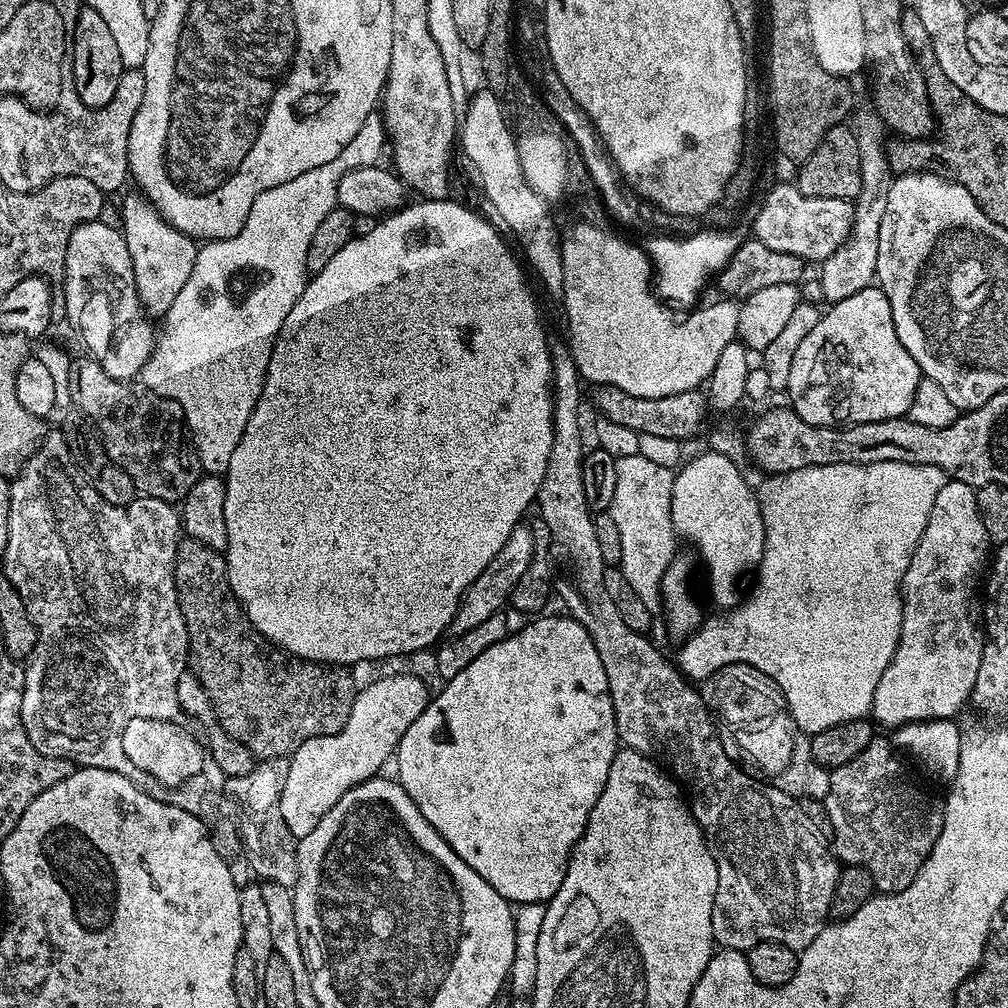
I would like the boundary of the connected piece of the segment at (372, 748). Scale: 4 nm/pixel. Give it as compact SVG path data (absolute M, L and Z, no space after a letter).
M400 672L397 676L384 676L373 684L368 684L359 689L354 698L354 706L350 710L350 718L346 718L346 726L338 730L338 734L310 738L298 746L298 750L292 753L288 762L286 774L286 786L282 788L282 818L290 834L297 838L310 834L318 822L328 811L336 805L338 798L346 794L354 786L371 780L381 775L380 767L391 761L396 754L396 748L402 742L402 734L410 730L414 718L426 710L430 699L430 691L424 685L420 676L411 676L408 672Z

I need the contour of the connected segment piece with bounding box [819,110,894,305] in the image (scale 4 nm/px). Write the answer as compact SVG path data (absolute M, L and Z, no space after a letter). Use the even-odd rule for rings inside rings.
M875 110L858 112L855 113L857 116L854 131L860 151L862 186L854 201L852 230L848 233L847 240L836 247L834 254L827 256L819 265L820 292L828 299L829 305L858 294L858 290L873 287L878 266L878 226L882 226L882 210L886 206L886 194L894 179L892 167L888 165L886 129L879 112Z

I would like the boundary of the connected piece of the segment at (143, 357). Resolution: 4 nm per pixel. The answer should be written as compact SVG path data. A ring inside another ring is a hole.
M98 219L77 225L66 248L62 293L66 296L67 323L72 324L77 338L84 343L83 351L97 360L110 378L135 381L156 346L158 332L155 327L152 329L153 321L140 305L138 290L134 286L134 262L130 262L130 250L121 229L104 226Z

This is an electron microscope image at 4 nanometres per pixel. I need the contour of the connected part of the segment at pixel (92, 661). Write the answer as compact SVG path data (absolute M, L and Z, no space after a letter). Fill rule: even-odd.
M56 430L56 432L49 431L45 435L44 441L38 446L36 453L16 473L11 485L10 526L6 534L6 546L2 550L2 556L4 556L2 570L10 578L14 590L18 590L22 602L26 602L26 614L30 614L30 618L38 630L38 642L34 646L31 656L28 657L24 668L24 693L22 694L22 710L20 711L22 726L26 730L34 750L38 750L50 758L69 760L73 766L101 768L102 770L110 770L114 774L122 774L126 778L130 778L130 782L137 784L146 794L150 794L150 798L158 798L158 802L166 802L170 806L178 806L184 808L190 814L194 814L207 826L208 834L214 842L214 850L218 850L218 858L222 858L222 862L226 862L226 870L230 870L230 878L234 878L237 886L244 886L248 879L253 879L252 863L249 862L244 849L240 829L237 828L235 819L226 811L226 797L224 794L226 777L222 770L218 768L218 763L214 762L214 758L207 751L203 752L202 762L198 764L198 768L194 772L194 780L192 780L190 788L184 794L162 790L160 786L154 784L154 780L150 776L144 776L134 768L134 760L132 762L126 760L126 730L128 730L128 726L132 722L136 722L136 720L152 720L152 716L174 718L175 724L183 725L187 725L190 720L190 717L178 702L178 678L188 668L186 622L182 618L182 610L178 606L178 594L176 593L176 547L180 545L182 539L179 511L167 500L159 500L153 496L145 495L132 500L125 508L106 502L90 487L88 479L80 473L76 463L72 460L70 450L66 446L63 431L60 430Z

